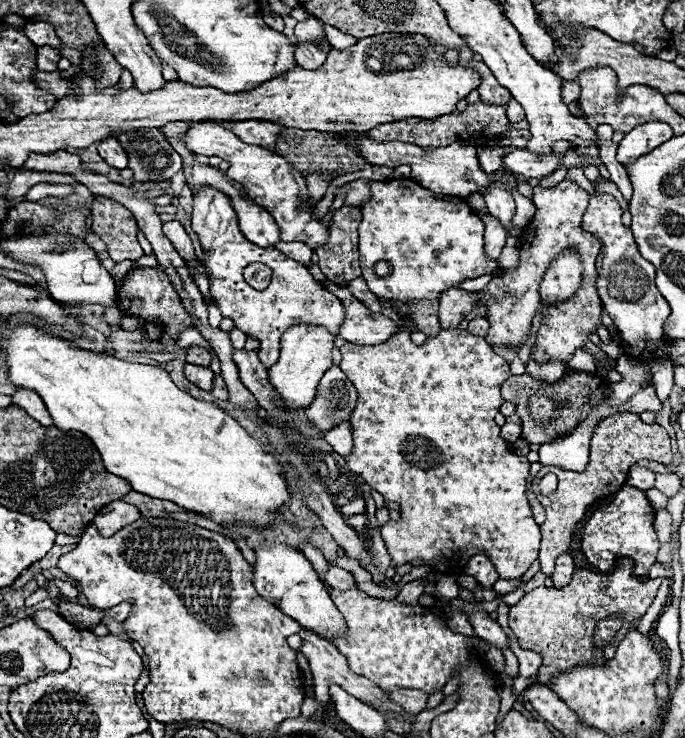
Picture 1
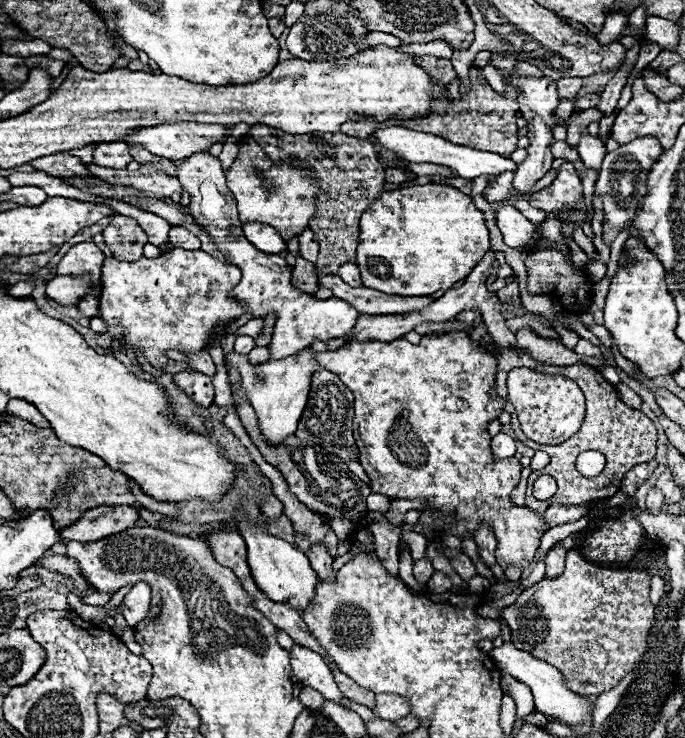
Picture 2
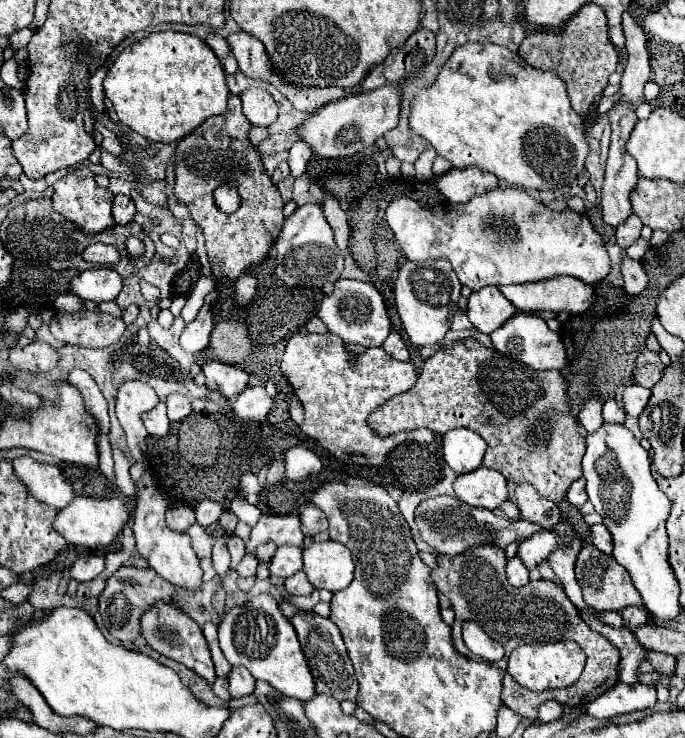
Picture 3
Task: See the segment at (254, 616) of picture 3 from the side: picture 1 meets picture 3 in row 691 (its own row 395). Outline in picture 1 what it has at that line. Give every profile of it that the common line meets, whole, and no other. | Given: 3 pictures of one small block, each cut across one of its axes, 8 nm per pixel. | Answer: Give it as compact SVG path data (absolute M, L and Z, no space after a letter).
M292 326L282 336L280 360L268 370L268 378L286 410L300 410L310 406L310 402L316 396L316 388L322 374L332 366L332 354L330 354L332 348L334 348L334 336L322 328Z

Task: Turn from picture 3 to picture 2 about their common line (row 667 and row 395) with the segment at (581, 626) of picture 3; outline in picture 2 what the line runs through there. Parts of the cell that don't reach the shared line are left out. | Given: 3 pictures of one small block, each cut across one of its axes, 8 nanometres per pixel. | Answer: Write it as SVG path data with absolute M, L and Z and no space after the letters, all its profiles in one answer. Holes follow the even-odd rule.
M486 346L484 348L492 358L496 358L496 382L494 382L494 392L504 398L504 410L510 412L512 430L516 434L518 440L522 440L522 444L526 444L532 450L544 450L550 454L550 464L540 471L533 471L528 478L528 490L526 490L526 508L534 510L534 512L544 512L550 504L584 504L584 502L592 502L592 500L602 500L602 498L610 498L618 492L620 488L620 480L624 478L624 474L628 470L632 470L636 464L644 464L654 460L656 456L656 428L652 424L652 420L648 416L644 416L640 410L634 410L630 406L626 406L620 398L616 388L606 382L602 378L602 374L582 362L576 362L572 366L552 366L552 364L540 364L536 362L528 352L524 352L522 348L502 348L502 346ZM512 368L530 368L536 372L544 372L544 374L562 374L574 382L578 382L580 388L586 388L586 418L584 424L580 428L580 432L576 432L572 438L568 438L566 442L558 444L558 446L540 446L536 442L530 442L522 430L518 421L516 411L511 402L506 400L506 374ZM584 450L598 450L606 456L606 466L604 470L596 476L596 478L584 478L580 476L580 472L576 470L576 456ZM542 474L550 474L554 476L558 490L552 498L540 502L534 498L533 484L534 480Z

